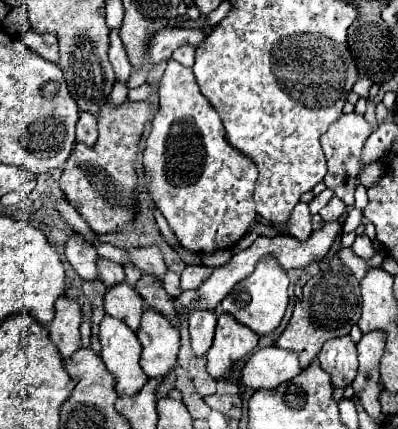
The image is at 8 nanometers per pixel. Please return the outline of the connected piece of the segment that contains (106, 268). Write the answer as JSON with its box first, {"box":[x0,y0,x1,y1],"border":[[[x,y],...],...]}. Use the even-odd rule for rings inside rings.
{"box":[100,257,126,289],"border":[[[100,257],[100,281],[106,285],[106,289],[122,283],[124,279],[126,279],[126,275],[124,275],[122,265],[116,265],[116,263]]]}

